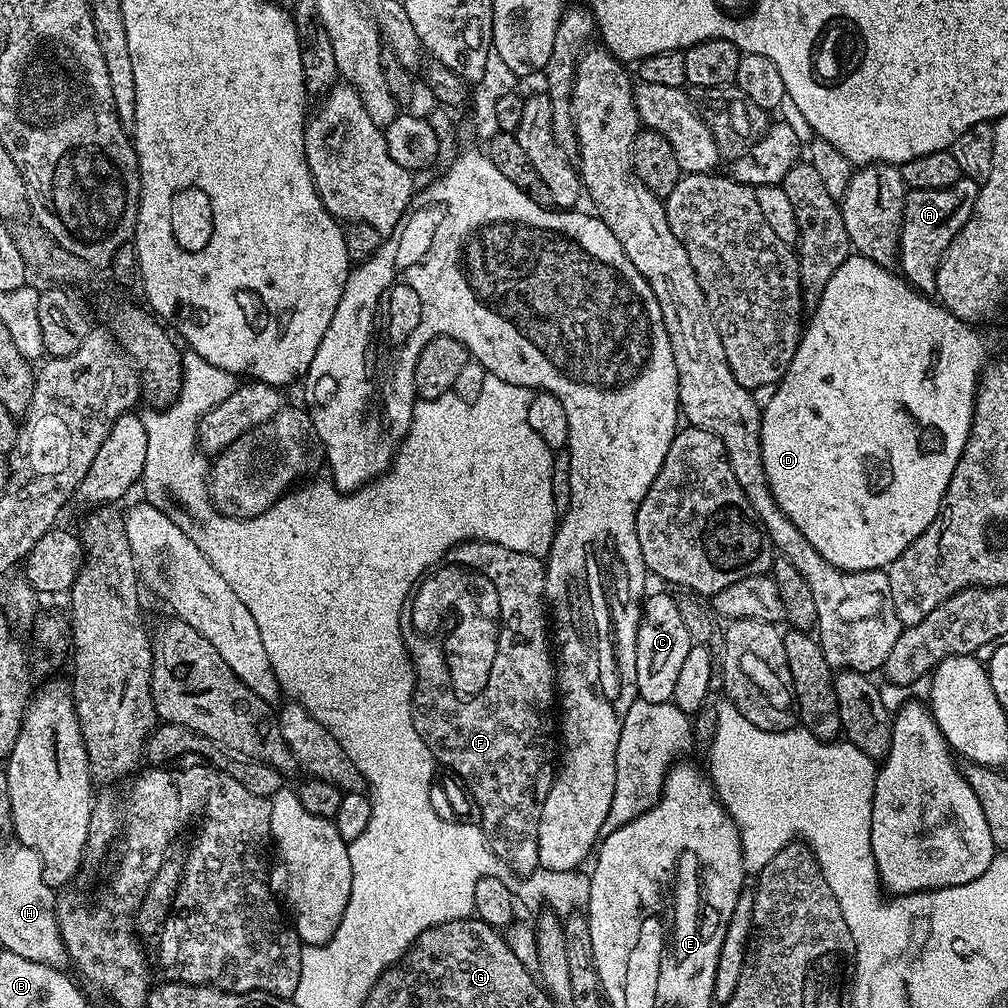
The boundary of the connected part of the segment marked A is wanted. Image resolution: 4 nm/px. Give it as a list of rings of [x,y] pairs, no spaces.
[[[961,175],[960,180],[954,182],[954,186],[946,186],[946,190],[914,188],[905,195],[898,268],[904,279],[917,292],[935,293],[938,266],[944,261],[946,250],[950,242],[954,242],[958,230],[966,226],[974,210],[974,202],[978,202],[980,185],[981,181],[971,180],[968,176]]]

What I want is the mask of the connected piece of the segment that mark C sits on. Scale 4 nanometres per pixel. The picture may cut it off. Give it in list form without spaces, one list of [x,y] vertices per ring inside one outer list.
[[[656,592],[643,601],[636,639],[636,694],[646,702],[669,702],[686,654],[694,646],[671,595]]]

